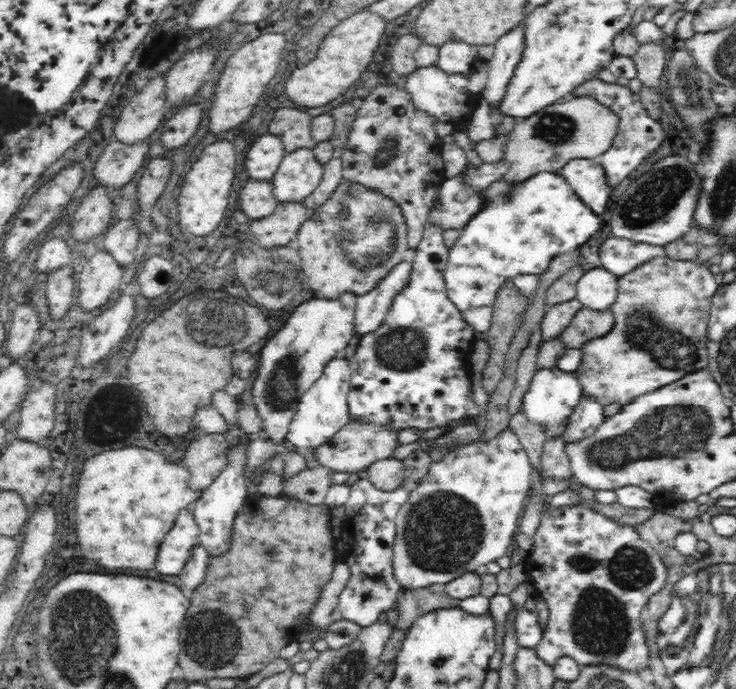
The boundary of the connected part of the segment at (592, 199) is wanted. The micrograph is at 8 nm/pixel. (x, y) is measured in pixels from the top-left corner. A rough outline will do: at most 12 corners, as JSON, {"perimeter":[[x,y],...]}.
{"perimeter":[[573,158],[558,172],[594,214],[610,190],[598,160]]}

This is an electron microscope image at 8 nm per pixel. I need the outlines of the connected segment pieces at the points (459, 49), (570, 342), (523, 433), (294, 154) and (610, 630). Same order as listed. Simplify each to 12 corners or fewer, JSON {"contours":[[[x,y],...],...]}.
{"contours":[[[442,42],[436,65],[448,73],[472,72],[476,47]],[[580,307],[559,338],[565,347],[603,335],[607,310]],[[521,412],[510,418],[532,467],[539,471],[546,442],[544,429],[528,422]],[[312,149],[287,151],[271,178],[278,203],[304,200],[323,165]],[[542,512],[543,664],[645,672],[667,568],[635,526]]]}

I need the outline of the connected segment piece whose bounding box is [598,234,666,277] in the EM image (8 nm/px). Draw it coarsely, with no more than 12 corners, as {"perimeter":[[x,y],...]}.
{"perimeter":[[614,234],[598,246],[600,267],[617,277],[666,255]]}

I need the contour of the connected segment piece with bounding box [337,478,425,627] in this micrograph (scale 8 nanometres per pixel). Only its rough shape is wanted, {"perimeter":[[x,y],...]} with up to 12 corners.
{"perimeter":[[358,480],[343,505],[352,579],[342,619],[364,627],[402,588],[395,521],[424,482]]}

